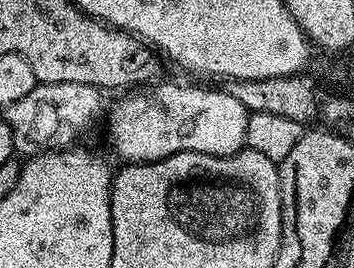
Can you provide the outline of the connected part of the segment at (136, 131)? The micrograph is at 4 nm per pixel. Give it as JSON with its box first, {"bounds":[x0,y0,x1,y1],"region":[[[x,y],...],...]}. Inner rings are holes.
{"bounds":[108,83,250,162],"region":[[[154,83],[137,91],[127,92],[108,109],[110,145],[131,162],[159,161],[177,153],[232,155],[246,143],[250,113],[225,91],[197,89],[194,85],[162,85]]]}

